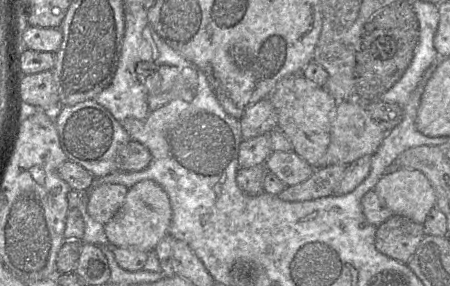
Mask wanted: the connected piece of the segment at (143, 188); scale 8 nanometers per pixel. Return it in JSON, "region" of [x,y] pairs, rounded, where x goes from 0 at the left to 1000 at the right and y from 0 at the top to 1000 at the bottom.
{"region":[[[316,629],[284,661],[271,720],[231,787],[231,808],[240,843],[258,864],[333,881],[373,818],[380,762],[382,727],[371,671],[340,629]]]}

